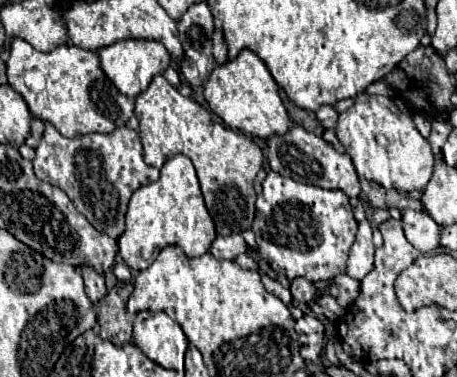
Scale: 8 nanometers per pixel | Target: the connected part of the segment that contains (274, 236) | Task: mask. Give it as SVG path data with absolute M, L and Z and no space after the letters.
M269 172L263 182L263 192L257 196L253 232L259 256L267 260L277 274L285 274L287 280L303 276L309 282L317 282L331 280L345 272L357 222L349 198L341 190L323 190Z

